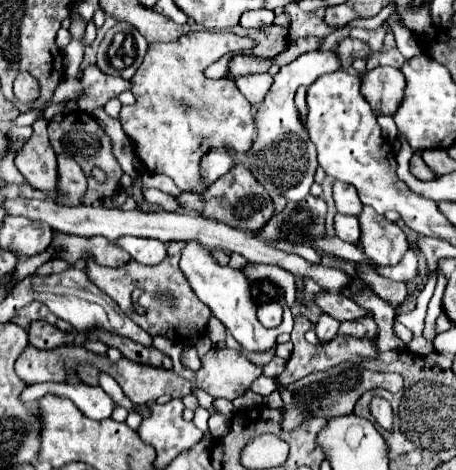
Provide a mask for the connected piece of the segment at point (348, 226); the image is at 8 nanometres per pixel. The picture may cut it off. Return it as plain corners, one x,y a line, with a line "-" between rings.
337,214
337,216
335,216
335,230
337,230
337,236
339,236
343,242
359,244
361,228
359,228
359,222
357,222
355,216

